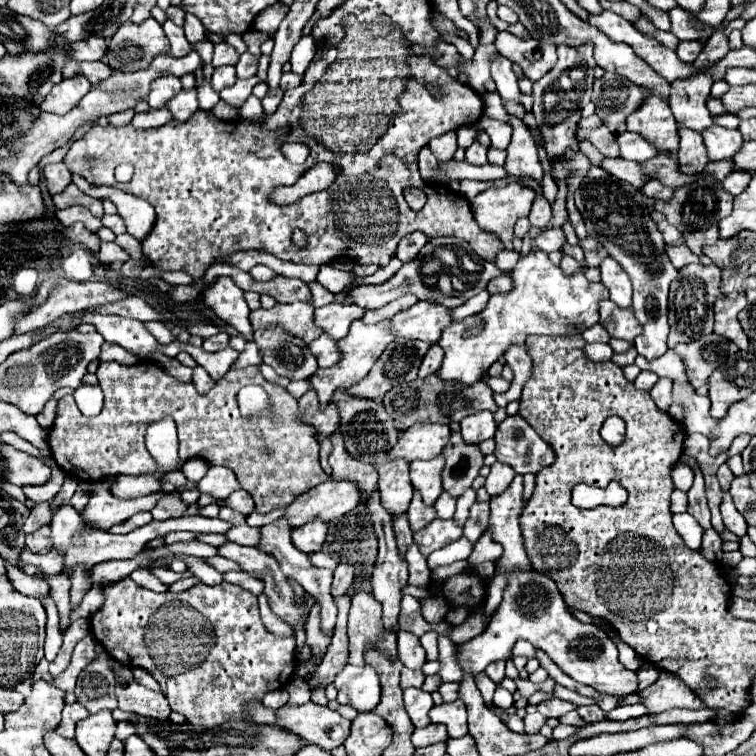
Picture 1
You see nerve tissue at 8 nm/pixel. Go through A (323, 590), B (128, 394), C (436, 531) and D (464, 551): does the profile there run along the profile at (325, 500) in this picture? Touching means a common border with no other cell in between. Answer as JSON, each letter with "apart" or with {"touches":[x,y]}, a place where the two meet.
{"A":{"touches":[287,521]},"B":{"touches":[306,492]},"C":"apart","D":"apart"}

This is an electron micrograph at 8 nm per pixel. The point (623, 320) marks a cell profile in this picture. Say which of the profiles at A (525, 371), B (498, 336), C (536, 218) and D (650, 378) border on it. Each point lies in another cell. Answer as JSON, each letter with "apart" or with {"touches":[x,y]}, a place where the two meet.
{"A":"apart","B":{"touches":[598,309]},"C":"apart","D":"apart"}

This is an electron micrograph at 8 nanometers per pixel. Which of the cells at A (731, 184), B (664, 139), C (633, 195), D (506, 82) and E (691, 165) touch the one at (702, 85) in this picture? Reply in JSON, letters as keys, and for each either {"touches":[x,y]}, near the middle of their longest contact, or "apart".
{"A":"apart","B":{"touches":[672,113]},"C":"apart","D":"apart","E":{"touches":[690,128]}}

